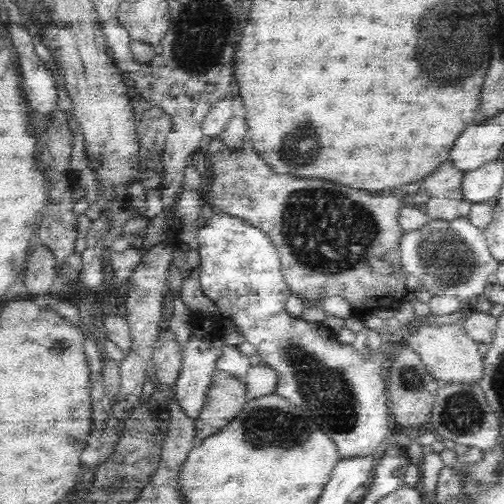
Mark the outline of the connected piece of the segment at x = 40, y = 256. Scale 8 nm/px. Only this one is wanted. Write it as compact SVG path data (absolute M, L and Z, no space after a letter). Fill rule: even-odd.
M38 245L36 250L27 256L24 269L26 297L34 297L38 294L50 292L54 284L54 266L54 256L44 246Z

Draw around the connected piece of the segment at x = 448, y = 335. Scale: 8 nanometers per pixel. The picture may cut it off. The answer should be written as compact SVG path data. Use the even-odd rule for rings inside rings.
M422 320L406 329L404 342L421 358L422 364L439 385L479 383L483 376L483 356L478 353L478 343L468 336L461 323L432 326Z

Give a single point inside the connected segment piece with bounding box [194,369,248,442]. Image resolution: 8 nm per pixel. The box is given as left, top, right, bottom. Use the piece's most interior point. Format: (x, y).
(226, 395)

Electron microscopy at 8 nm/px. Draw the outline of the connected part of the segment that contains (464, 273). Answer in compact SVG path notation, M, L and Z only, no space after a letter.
M468 215L460 216L453 221L435 220L419 228L417 231L406 233L402 237L401 262L403 270L412 278L414 285L422 285L431 295L453 294L460 302L475 302L483 297L486 285L493 280L499 266L498 260L488 252L483 230L474 226Z

